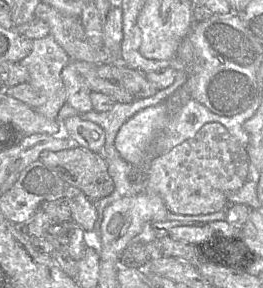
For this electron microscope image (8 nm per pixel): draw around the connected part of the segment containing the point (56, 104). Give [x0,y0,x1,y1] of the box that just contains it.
[20,35,71,120]

